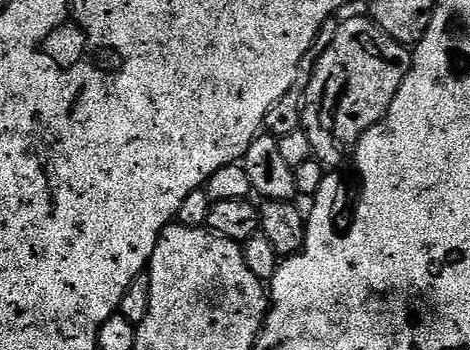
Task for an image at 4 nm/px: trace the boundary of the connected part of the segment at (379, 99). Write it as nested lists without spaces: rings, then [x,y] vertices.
[[[369,16],[350,17],[339,24],[336,39],[320,55],[316,71],[306,92],[306,104],[302,106],[302,128],[312,143],[314,157],[323,166],[338,167],[351,160],[358,141],[374,125],[382,120],[404,75],[408,75],[412,53],[392,35],[388,35]]]

